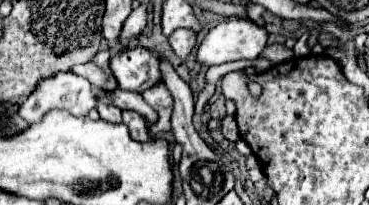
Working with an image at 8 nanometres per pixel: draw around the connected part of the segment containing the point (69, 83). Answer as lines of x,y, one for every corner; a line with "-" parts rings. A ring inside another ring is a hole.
55,73
37,85
23,107
19,107
19,115
29,123
41,121
49,109
65,109
75,117
87,117
95,105
97,99
89,81
73,73

